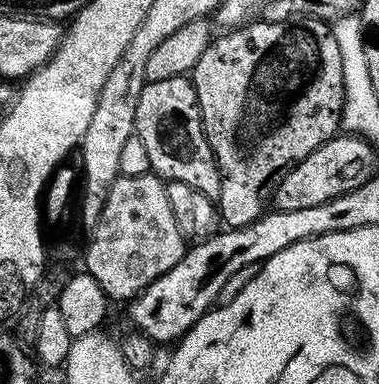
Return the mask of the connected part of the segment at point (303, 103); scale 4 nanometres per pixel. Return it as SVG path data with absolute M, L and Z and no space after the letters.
M251 20L247 24L239 25L236 29L223 32L221 34L223 37L215 36L204 51L204 55L200 55L192 71L194 90L202 116L202 130L206 133L208 143L214 148L214 160L217 161L218 170L222 176L220 195L216 198L216 204L221 220L231 229L252 223L257 217L262 216L264 212L262 197L269 198L275 192L277 182L281 181L291 169L296 168L308 155L312 155L312 151L316 151L339 132L344 107L344 63L331 26L326 23L314 23L311 24L314 25L311 29L305 29L304 26L298 25L302 23L257 20Z

